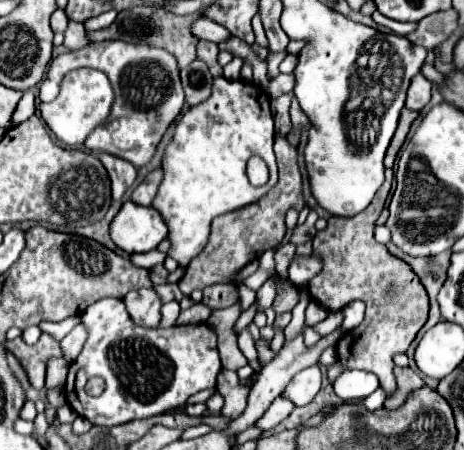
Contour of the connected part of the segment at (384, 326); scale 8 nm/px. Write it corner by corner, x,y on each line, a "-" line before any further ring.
386,168
386,180
364,212
352,218
332,216
328,220
326,230
316,232
314,254
318,254
324,260
324,268
308,284
310,296
332,312
342,310
352,300
366,302
364,322
352,332
346,332
346,336
336,344
338,362
328,368
330,382
334,382
338,372
346,368
374,370
380,386
386,388
388,394
392,394
396,388
392,372
394,354
408,350
408,346
412,344
418,330
426,324
428,318
428,294
420,284
418,276
412,272
412,268
406,262
392,256
384,244
376,244
372,236
374,222
384,208
390,184
392,184
392,168

